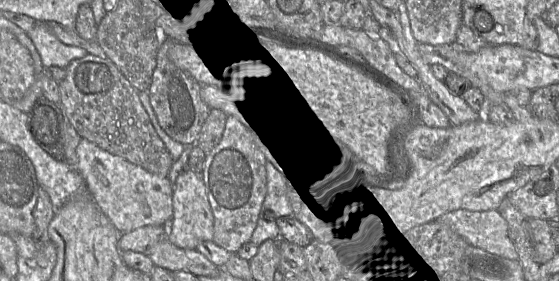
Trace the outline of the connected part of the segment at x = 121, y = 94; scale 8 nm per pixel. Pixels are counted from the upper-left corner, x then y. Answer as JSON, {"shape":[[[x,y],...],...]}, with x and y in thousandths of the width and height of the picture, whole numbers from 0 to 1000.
{"shape":[[[157,189],[148,206],[127,217],[116,249],[118,270],[106,295],[107,377],[138,473],[179,527],[254,594],[265,612],[286,630],[301,630],[311,569],[283,484],[250,359],[247,338],[250,324],[233,299],[209,235],[193,206]]]}

